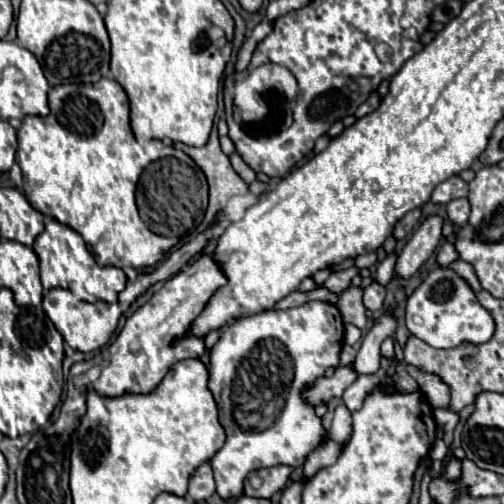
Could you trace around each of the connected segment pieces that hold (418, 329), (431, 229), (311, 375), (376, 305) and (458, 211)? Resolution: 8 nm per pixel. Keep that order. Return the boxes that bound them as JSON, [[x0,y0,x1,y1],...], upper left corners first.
[[406,267,494,349],[394,215,442,279],[208,301,344,499],[364,281,384,311],[446,199,470,227]]

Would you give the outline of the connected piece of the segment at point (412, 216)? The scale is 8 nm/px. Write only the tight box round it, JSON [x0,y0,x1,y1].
[394,207,422,239]

